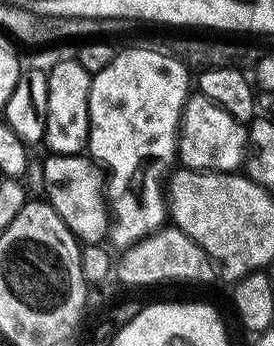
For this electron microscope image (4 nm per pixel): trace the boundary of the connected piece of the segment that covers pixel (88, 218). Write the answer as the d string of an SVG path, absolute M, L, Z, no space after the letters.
M49 153L47 157L44 162L44 190L48 193L45 194L46 200L81 243L103 243L110 232L110 211L101 171L88 156Z

